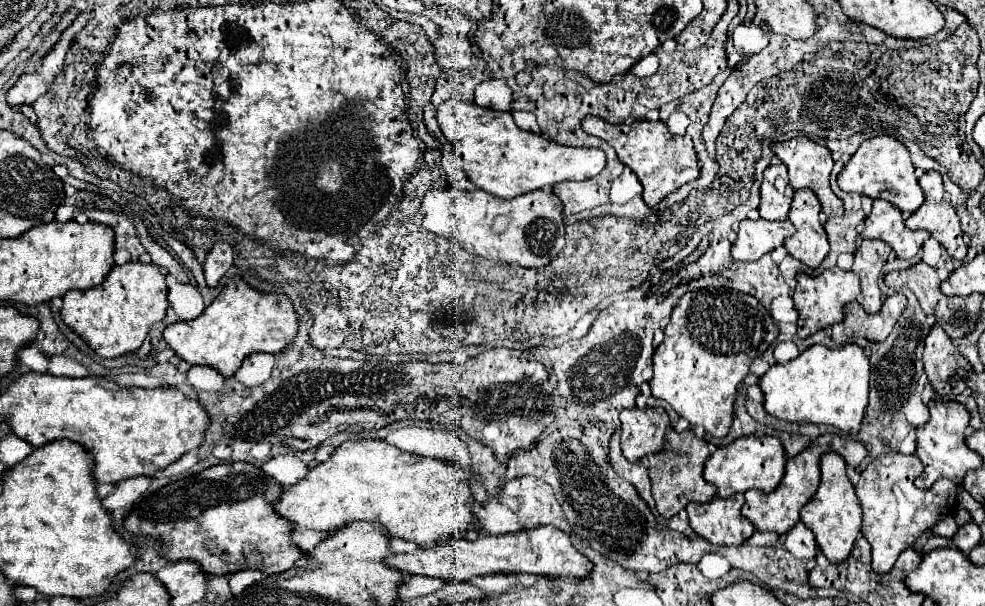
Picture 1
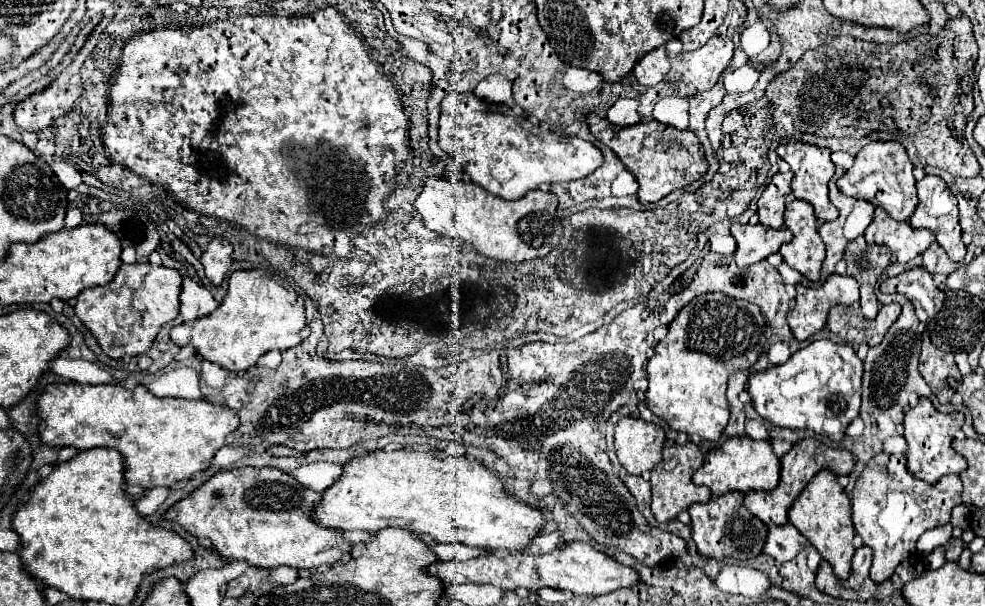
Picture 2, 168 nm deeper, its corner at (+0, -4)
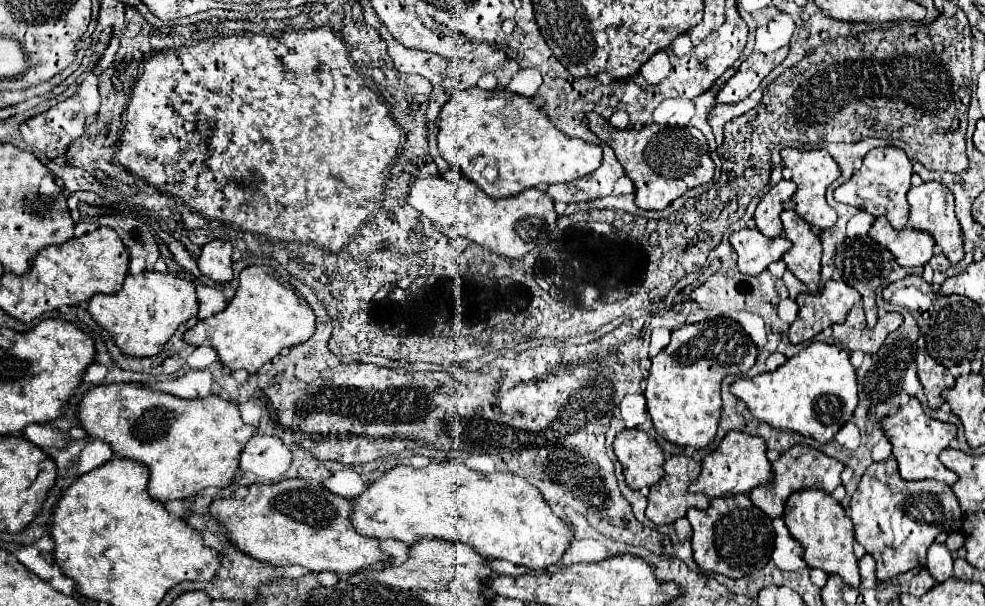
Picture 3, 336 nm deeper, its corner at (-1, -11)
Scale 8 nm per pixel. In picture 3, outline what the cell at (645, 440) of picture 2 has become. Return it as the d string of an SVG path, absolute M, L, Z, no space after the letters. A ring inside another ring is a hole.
M624 429L618 433L614 453L622 463L630 489L652 487L664 475L664 451L642 429Z

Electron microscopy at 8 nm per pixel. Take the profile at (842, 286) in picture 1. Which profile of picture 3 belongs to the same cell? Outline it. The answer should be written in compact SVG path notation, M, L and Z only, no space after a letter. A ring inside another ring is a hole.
M830 279L824 283L820 293L802 293L796 297L796 303L800 311L798 319L790 325L788 339L792 343L804 343L818 335L822 329L834 323L844 323L850 307L860 303L860 293L856 293L844 281Z

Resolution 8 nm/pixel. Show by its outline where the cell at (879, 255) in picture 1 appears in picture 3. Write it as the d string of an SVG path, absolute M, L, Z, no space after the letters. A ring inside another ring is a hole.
M862 237L854 243L848 243L844 251L838 251L836 253L836 269L840 271L842 275L842 281L850 287L854 287L860 295L862 295L862 301L864 301L864 311L866 311L866 321L868 321L868 327L872 329L876 325L876 291L878 287L882 285L882 281L888 277L888 273L892 271L892 265L894 265L894 255L884 249L882 245L878 245L872 237Z

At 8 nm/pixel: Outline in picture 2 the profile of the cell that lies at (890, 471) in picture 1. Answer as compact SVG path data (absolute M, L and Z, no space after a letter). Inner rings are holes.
M877 454L869 460L863 474L857 478L851 504L853 504L853 526L863 542L873 550L871 580L885 582L901 560L915 552L917 538L931 528L945 526L951 518L951 510L961 504L963 484L959 476L947 474L937 484L917 480L907 472L905 456L899 454Z

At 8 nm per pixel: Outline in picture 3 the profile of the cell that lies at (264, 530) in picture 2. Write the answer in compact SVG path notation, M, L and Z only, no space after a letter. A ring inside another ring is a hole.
M284 479L274 485L250 485L250 493L244 499L216 499L210 511L240 551L278 567L300 565L312 573L334 571L348 575L392 561L380 549L378 539L364 537L352 527L352 503L332 495L320 483Z

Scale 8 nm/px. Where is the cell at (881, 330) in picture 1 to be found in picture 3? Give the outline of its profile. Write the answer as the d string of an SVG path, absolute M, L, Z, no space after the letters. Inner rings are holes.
M852 307L848 319L840 325L832 325L832 329L834 329L834 339L842 349L876 353L882 347L884 339L900 325L902 325L900 313L886 313L878 319L874 329L868 329L862 307Z

